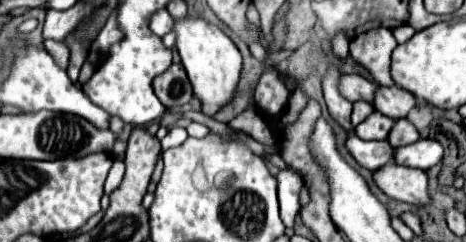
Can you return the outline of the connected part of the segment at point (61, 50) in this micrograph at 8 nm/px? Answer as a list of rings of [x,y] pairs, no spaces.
[[[46,39],[44,47],[54,55],[54,59],[58,61],[58,65],[62,69],[68,67],[68,59],[70,59],[70,47],[64,41],[54,41],[54,39]]]

